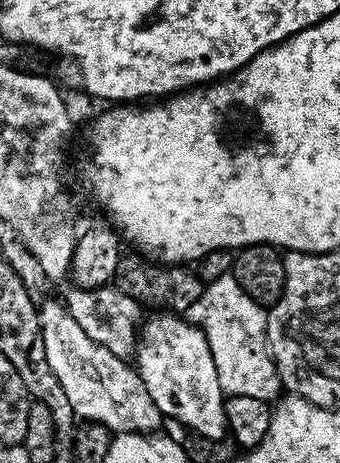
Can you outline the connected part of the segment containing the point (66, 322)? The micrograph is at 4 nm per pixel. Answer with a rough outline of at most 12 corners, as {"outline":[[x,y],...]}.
{"outline":[[38,306],[45,359],[78,418],[114,434],[163,416],[137,369]]}

